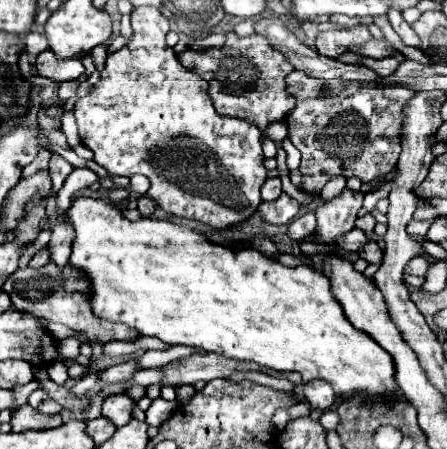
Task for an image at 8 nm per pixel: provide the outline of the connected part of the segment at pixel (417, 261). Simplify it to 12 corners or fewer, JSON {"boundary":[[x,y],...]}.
{"boundary":[[416,256],[406,264],[404,274],[426,276],[428,262]]}

